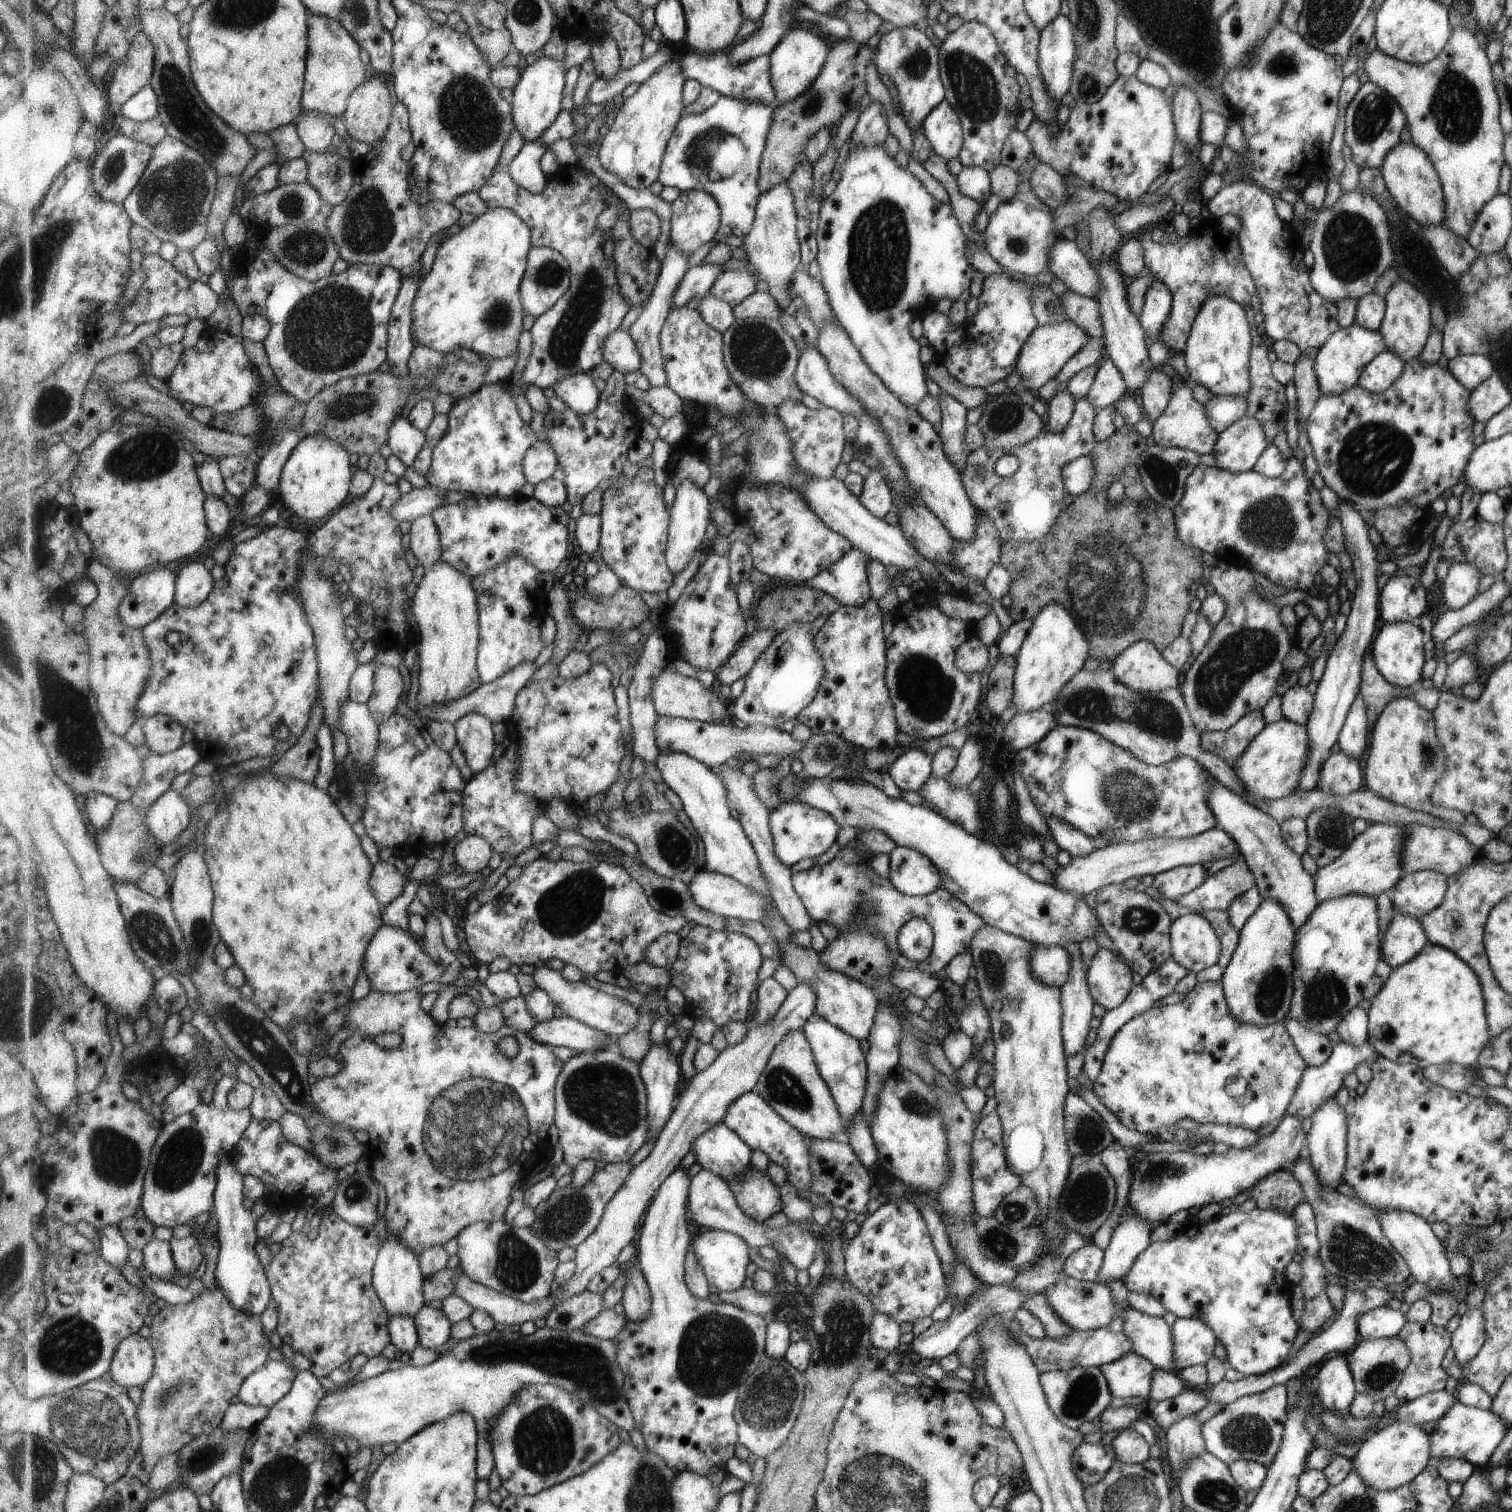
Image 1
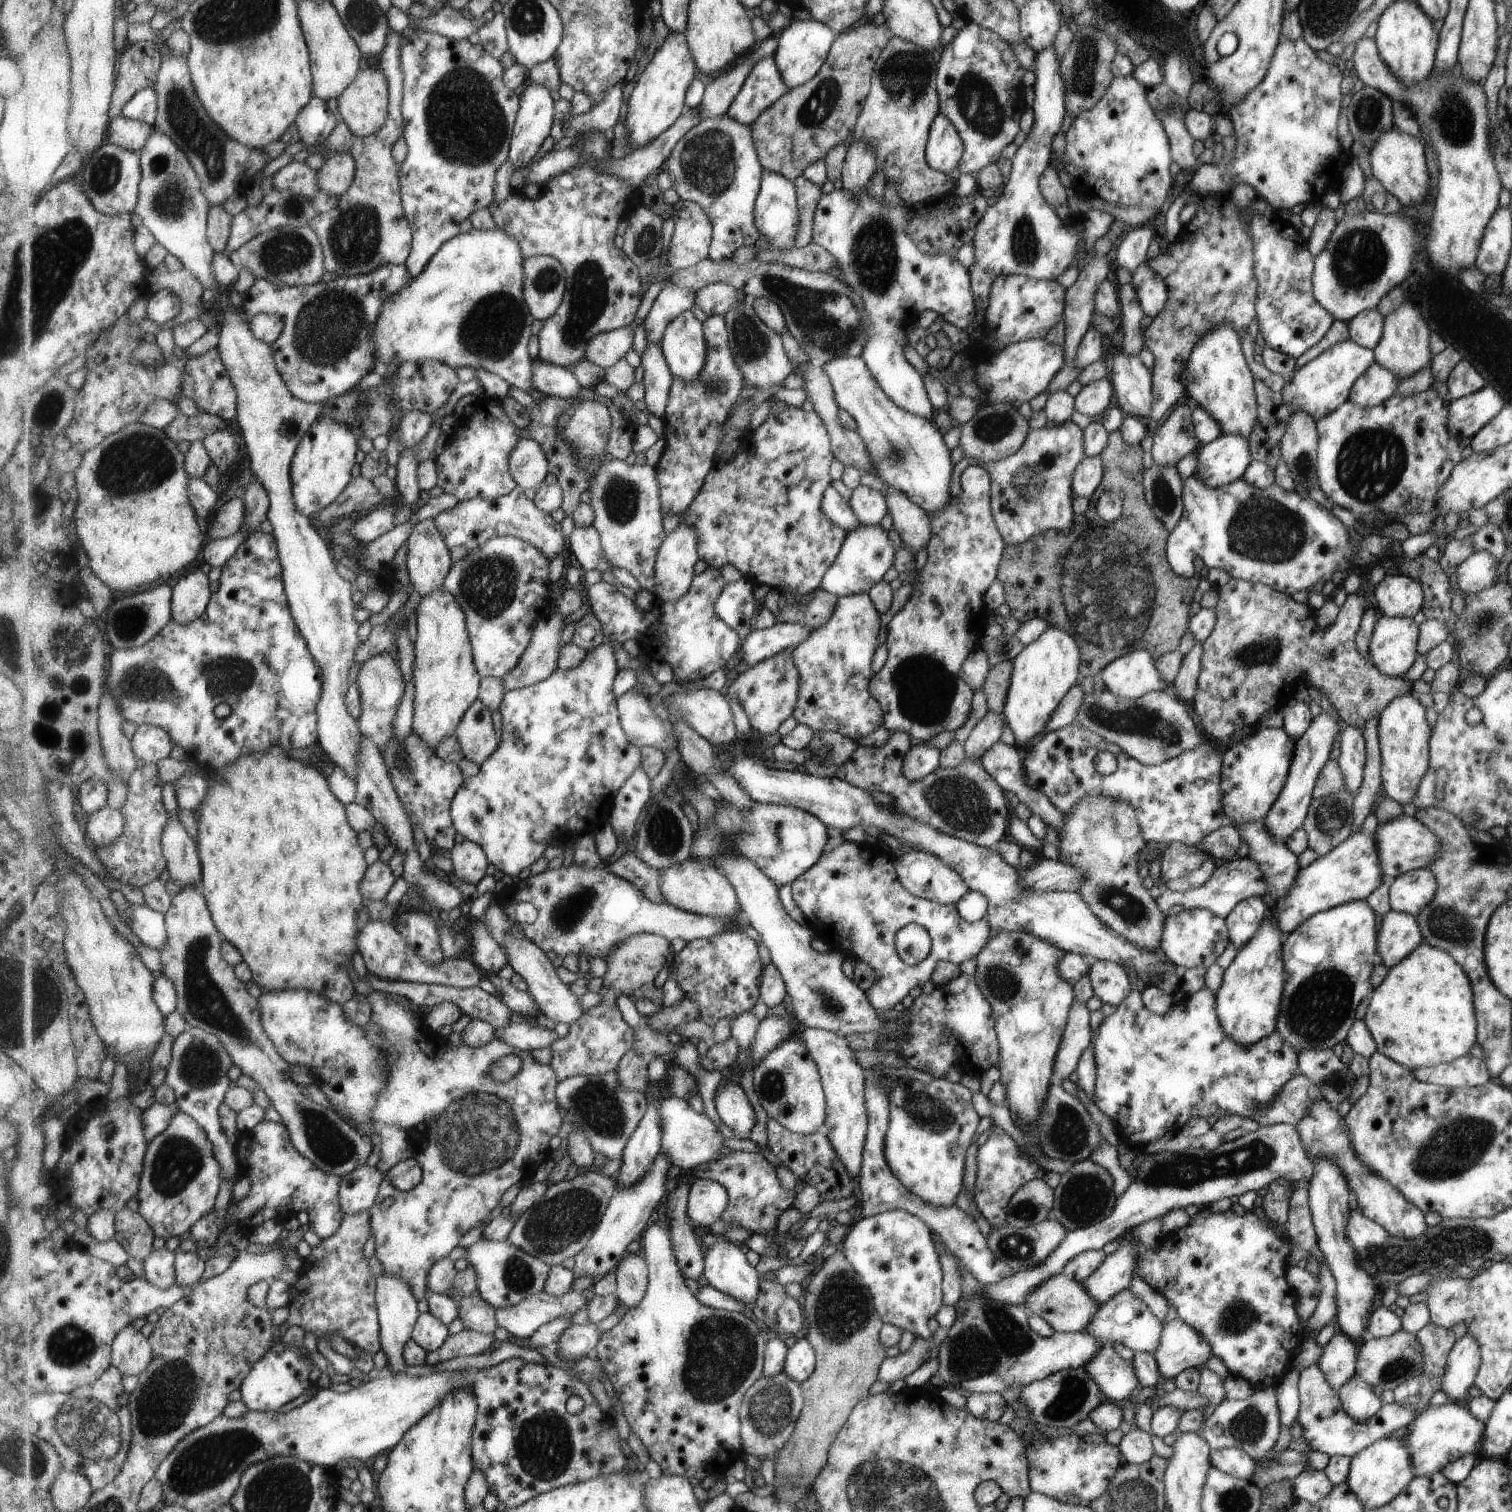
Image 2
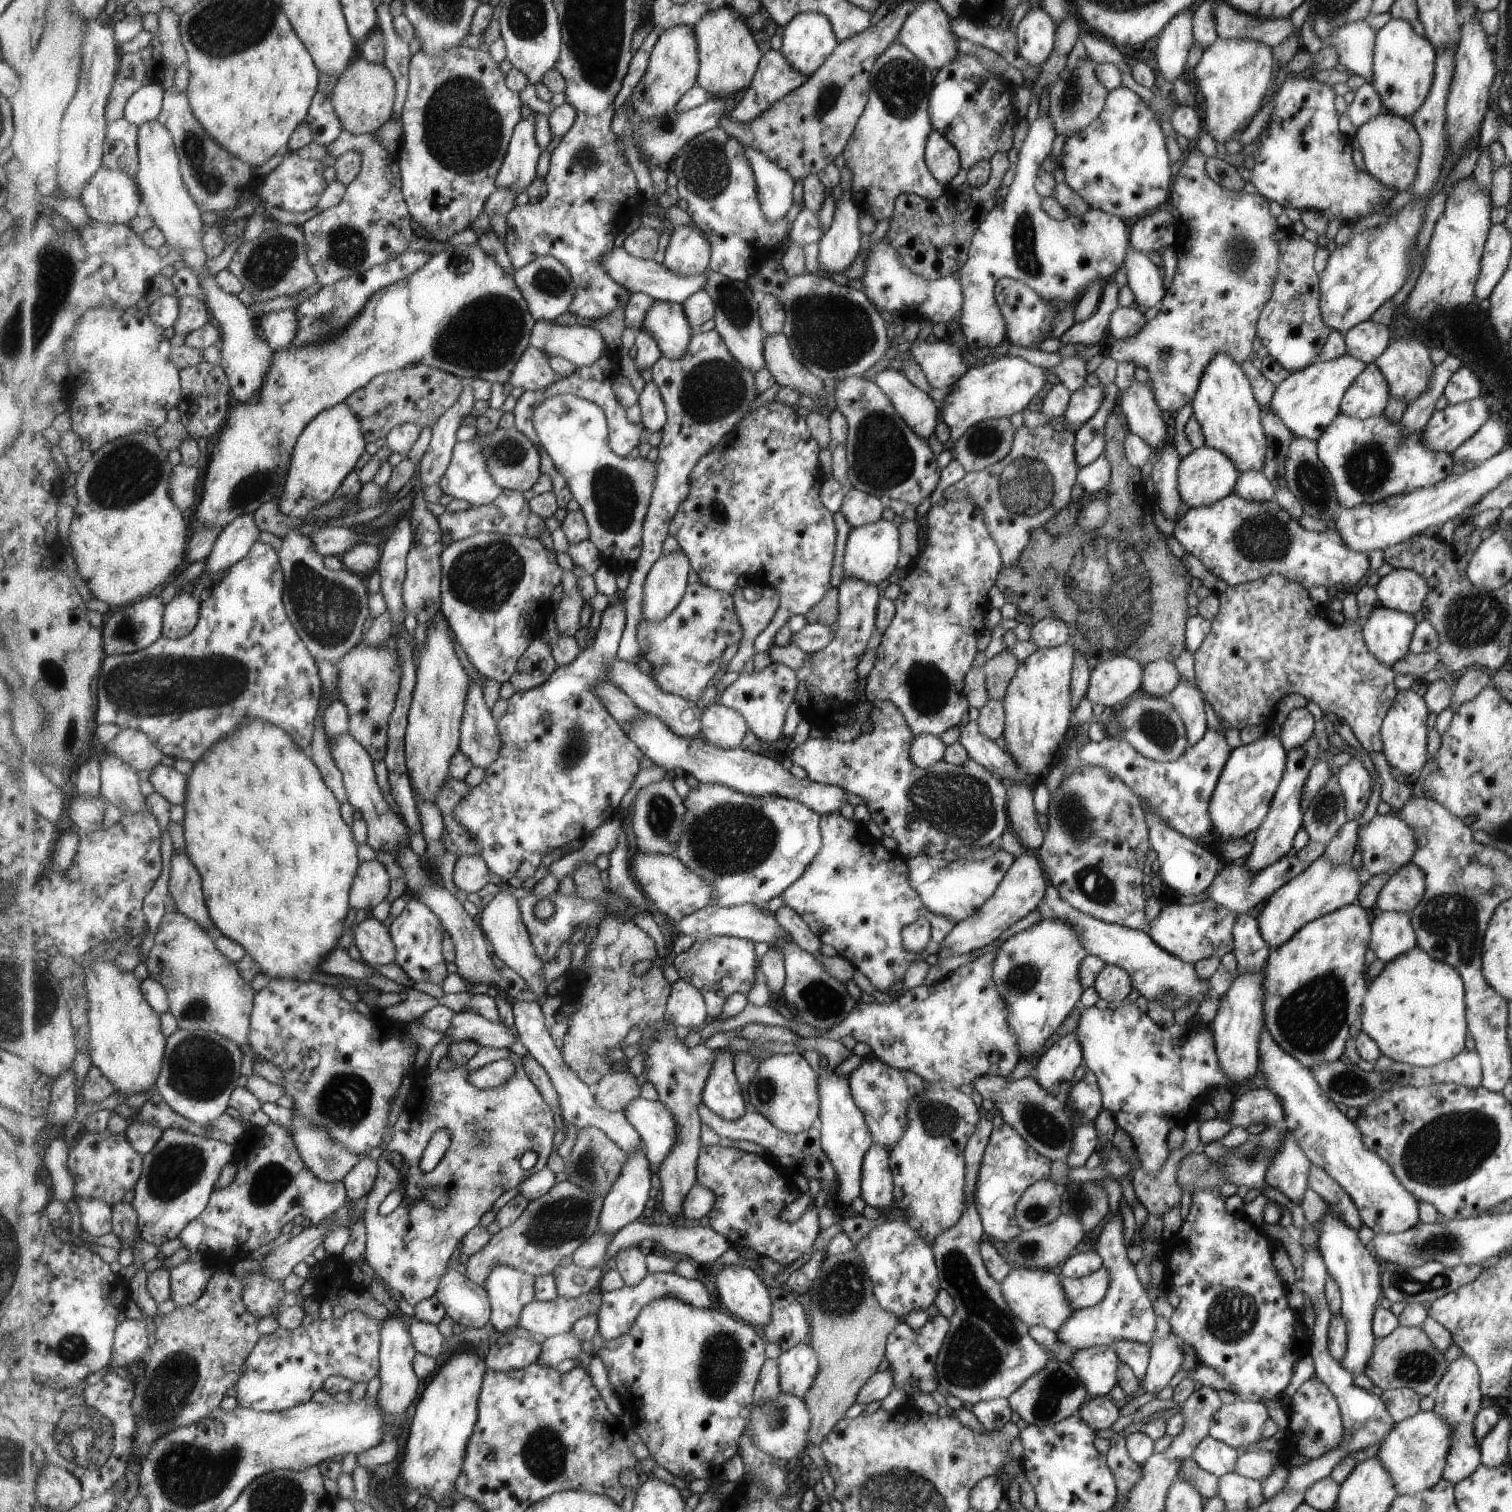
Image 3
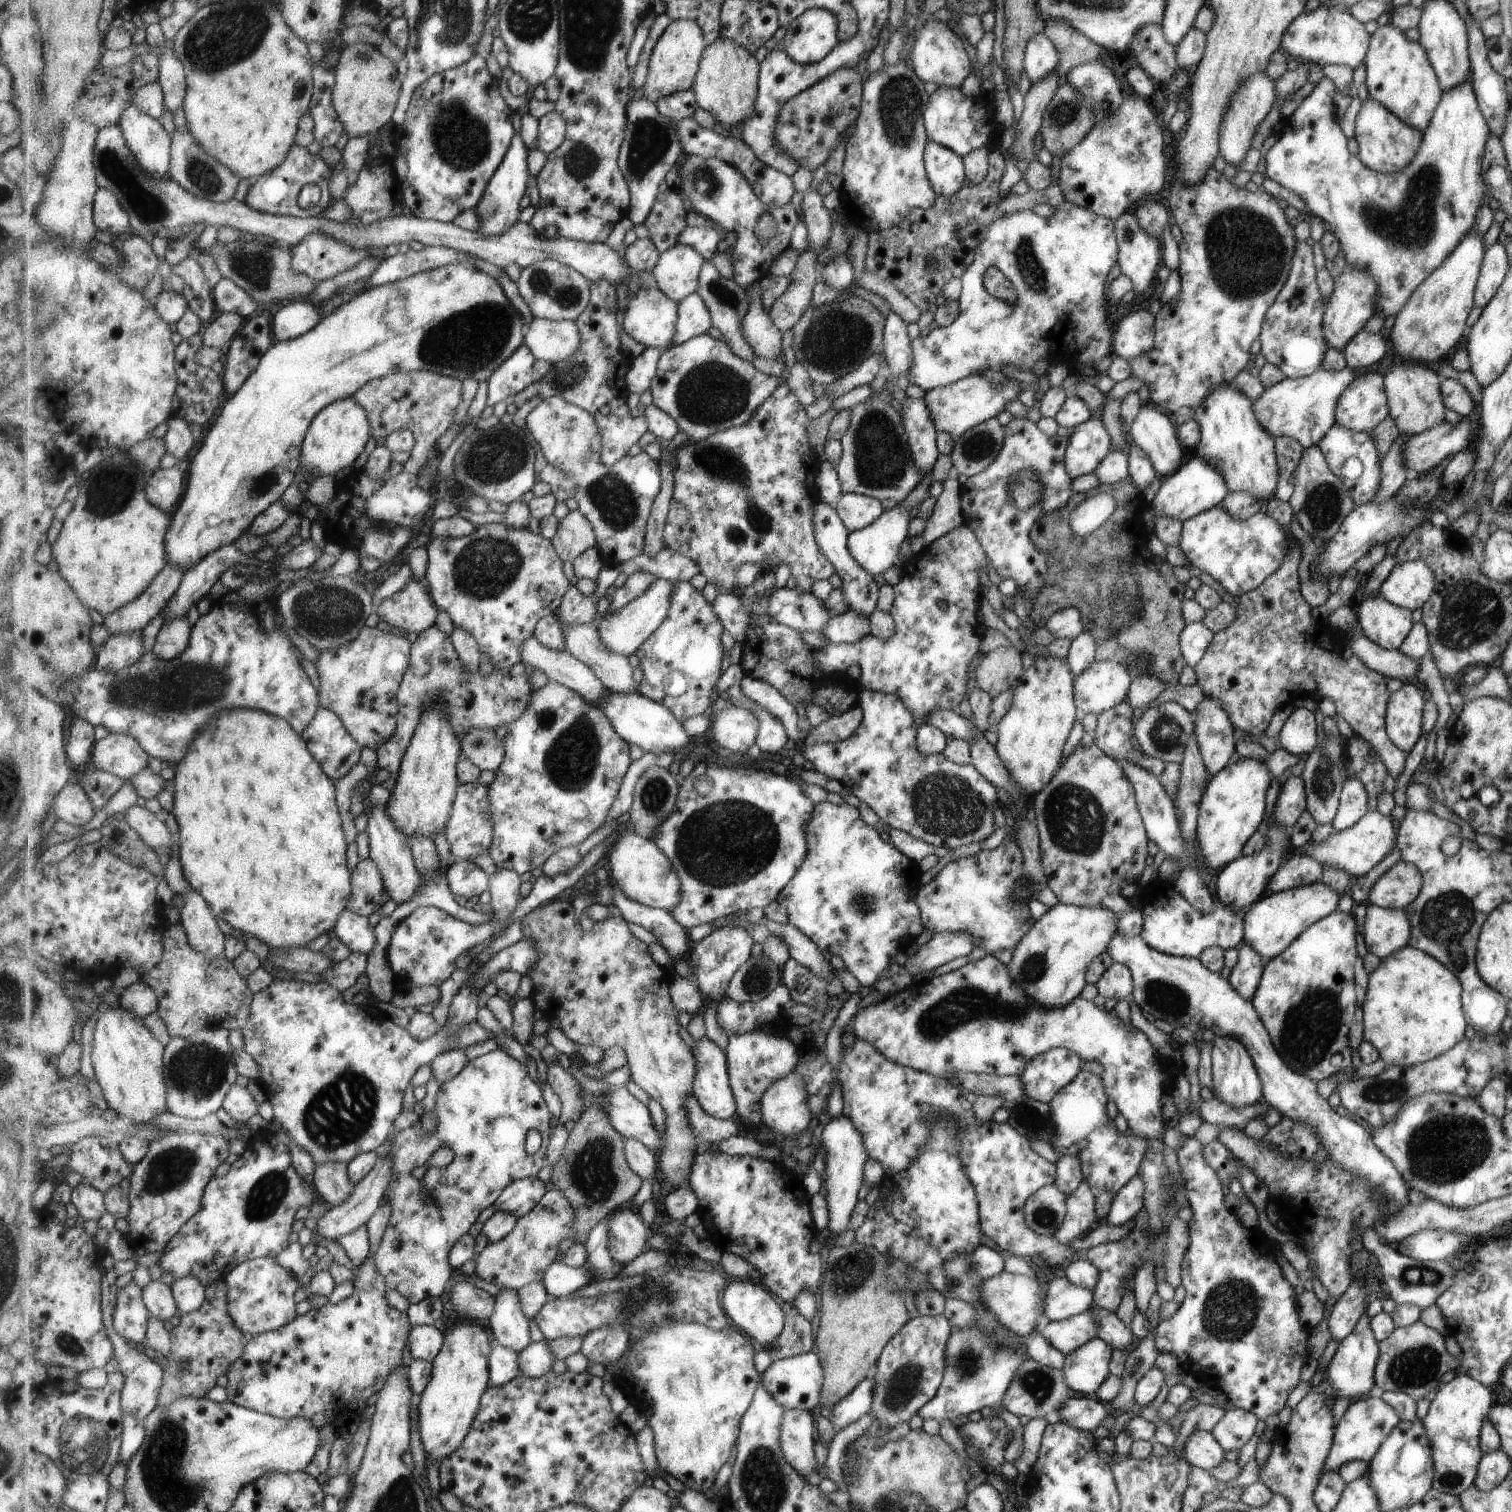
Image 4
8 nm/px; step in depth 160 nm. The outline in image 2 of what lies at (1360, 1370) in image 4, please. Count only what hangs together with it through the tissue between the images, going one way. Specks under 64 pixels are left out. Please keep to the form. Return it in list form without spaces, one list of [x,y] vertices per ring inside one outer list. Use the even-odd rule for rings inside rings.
[[[1313,1159],[1313,1176],[1308,1181],[1307,1188],[1308,1206],[1315,1236],[1317,1236],[1317,1247],[1335,1279],[1337,1328],[1344,1332],[1347,1338],[1357,1340],[1363,1334],[1363,1330],[1366,1330],[1367,1312],[1369,1312],[1371,1300],[1375,1298],[1375,1282],[1370,1274],[1365,1274],[1361,1268],[1355,1266],[1355,1249],[1345,1238],[1350,1187],[1347,1186],[1347,1178],[1343,1176],[1343,1170],[1339,1168],[1341,1166],[1337,1166],[1331,1160]]]

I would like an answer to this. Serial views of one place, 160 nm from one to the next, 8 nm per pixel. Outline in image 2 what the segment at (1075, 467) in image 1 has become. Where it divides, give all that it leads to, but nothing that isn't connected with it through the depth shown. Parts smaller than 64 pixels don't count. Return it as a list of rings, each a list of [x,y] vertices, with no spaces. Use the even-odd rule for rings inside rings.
[[[1087,456],[1078,463],[1071,478],[1071,494],[1073,497],[1083,497],[1089,499],[1093,490],[1099,486],[1103,476],[1103,466],[1101,458],[1096,456]]]

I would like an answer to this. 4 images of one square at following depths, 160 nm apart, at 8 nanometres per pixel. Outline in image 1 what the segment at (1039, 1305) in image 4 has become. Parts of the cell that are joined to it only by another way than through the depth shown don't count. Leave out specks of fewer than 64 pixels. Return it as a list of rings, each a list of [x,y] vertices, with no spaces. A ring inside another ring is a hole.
[[[1062,1273],[1058,1280],[1053,1284],[1051,1293],[1045,1294],[1047,1304],[1051,1306],[1053,1312],[1057,1312],[1057,1316],[1069,1324],[1070,1329],[1079,1331],[1089,1331],[1096,1329],[1105,1329],[1111,1320],[1117,1317],[1123,1318],[1125,1308],[1120,1311],[1113,1309],[1116,1304],[1111,1297],[1110,1290],[1105,1283],[1098,1281],[1078,1281],[1072,1277],[1064,1276]]]

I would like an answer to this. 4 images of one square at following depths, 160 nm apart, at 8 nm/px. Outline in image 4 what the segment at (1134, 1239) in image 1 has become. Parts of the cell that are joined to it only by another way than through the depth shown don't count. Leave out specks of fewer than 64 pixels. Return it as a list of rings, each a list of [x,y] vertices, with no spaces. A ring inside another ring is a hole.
[[[1065,1276],[1053,1278],[1045,1292],[1043,1323],[1054,1322],[1084,1312],[1094,1301],[1093,1288],[1071,1284]]]

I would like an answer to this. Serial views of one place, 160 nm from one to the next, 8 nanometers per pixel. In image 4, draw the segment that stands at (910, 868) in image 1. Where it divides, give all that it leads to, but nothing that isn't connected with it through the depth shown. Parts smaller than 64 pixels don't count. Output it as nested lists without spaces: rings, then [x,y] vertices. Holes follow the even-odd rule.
[[[1005,840],[993,850],[979,850],[973,856],[959,858],[947,862],[935,877],[927,884],[919,886],[918,891],[918,911],[921,912],[923,926],[932,934],[939,932],[954,932],[963,930],[973,934],[975,947],[982,947],[986,955],[990,955],[995,950],[1013,950],[1015,944],[1021,940],[1023,934],[1033,926],[1033,918],[1028,910],[1028,904],[1011,900],[1011,892],[1015,890],[1015,884],[1019,882],[1022,874],[1022,850],[1013,841]]]

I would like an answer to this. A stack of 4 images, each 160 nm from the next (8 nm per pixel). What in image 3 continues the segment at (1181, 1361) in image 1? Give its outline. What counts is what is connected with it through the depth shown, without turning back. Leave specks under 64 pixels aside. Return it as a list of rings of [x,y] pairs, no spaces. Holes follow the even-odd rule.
[[[1169,1333],[1163,1339],[1155,1338],[1150,1346],[1148,1363],[1143,1378],[1139,1382],[1139,1392],[1151,1392],[1155,1395],[1164,1386],[1181,1366],[1182,1352],[1177,1347],[1182,1339]]]

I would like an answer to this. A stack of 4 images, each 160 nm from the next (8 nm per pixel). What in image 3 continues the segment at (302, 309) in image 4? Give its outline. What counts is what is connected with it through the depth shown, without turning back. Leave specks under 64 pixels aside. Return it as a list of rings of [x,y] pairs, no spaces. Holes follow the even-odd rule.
[[[286,309],[262,315],[258,326],[261,335],[276,352],[280,348],[285,348],[292,344],[297,336],[299,323],[296,310]]]

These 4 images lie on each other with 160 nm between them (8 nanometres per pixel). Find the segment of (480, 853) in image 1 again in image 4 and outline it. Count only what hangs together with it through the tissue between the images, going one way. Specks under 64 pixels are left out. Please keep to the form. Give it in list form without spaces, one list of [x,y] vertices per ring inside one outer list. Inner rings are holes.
[[[455,861],[447,870],[447,878],[455,895],[479,898],[490,888],[490,875],[475,862]]]

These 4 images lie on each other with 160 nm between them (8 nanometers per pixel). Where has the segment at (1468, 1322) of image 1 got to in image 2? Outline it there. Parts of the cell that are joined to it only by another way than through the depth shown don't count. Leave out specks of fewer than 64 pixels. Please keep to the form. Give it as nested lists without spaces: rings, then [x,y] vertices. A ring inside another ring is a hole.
[[[1467,1332],[1454,1343],[1447,1356],[1446,1373],[1443,1374],[1441,1391],[1447,1394],[1451,1403],[1464,1404],[1468,1398],[1469,1387],[1481,1365],[1481,1352],[1475,1338]]]

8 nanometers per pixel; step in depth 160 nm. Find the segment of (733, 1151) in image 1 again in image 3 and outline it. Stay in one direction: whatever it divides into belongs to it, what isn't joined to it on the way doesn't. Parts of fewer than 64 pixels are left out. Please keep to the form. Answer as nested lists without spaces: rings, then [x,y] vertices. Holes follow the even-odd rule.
[[[639,1097],[623,1112],[641,1134],[648,1159],[660,1166],[676,1141],[677,1125],[669,1109],[661,1101]]]

